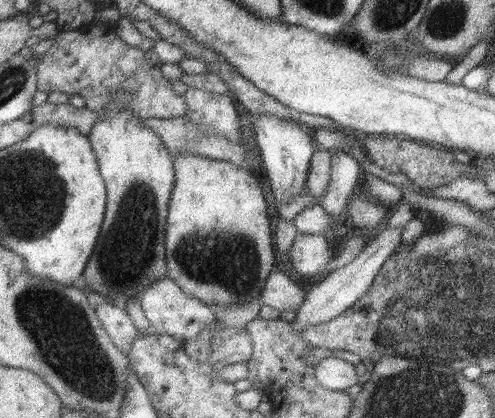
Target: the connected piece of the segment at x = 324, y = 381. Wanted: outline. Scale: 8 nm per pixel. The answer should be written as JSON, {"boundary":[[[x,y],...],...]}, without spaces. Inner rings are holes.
{"boundary":[[[335,356],[319,360],[315,366],[315,377],[319,385],[330,390],[354,391],[358,388],[360,373],[360,367]]]}

